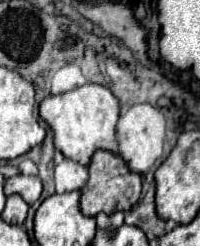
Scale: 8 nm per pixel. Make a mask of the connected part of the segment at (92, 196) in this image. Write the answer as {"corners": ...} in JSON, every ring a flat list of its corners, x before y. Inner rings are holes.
{"corners":[[97,150,89,164,89,180,81,188,81,212,85,216,97,216,99,212,115,212,115,210,129,210,137,204,141,196,141,174,131,172,127,162,107,150]]}

